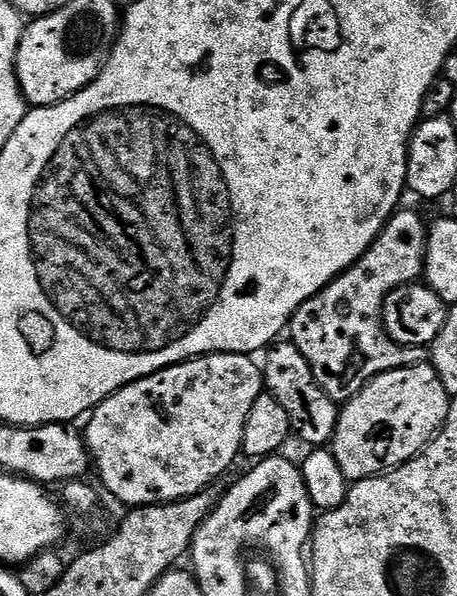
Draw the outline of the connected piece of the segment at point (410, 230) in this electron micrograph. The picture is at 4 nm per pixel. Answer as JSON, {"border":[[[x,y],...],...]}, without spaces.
{"border":[[[397,209],[384,230],[374,240],[365,254],[356,261],[355,266],[339,274],[324,290],[319,290],[310,300],[296,309],[290,323],[290,340],[306,356],[314,372],[314,380],[333,402],[343,404],[361,390],[366,383],[380,374],[397,370],[403,366],[415,366],[429,361],[430,350],[427,346],[403,346],[388,335],[384,317],[384,301],[394,288],[415,282],[424,273],[424,253],[428,247],[428,226],[412,210]]]}

